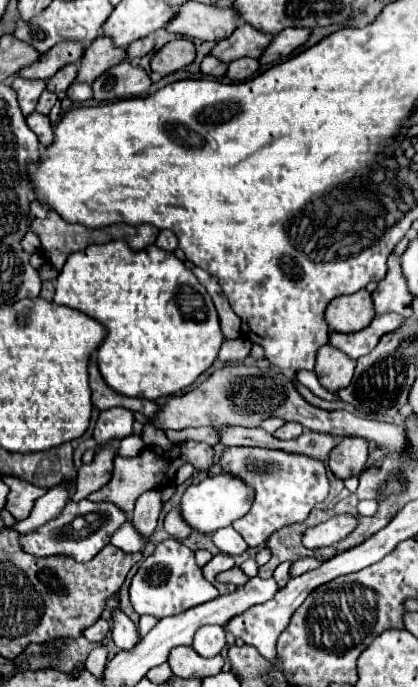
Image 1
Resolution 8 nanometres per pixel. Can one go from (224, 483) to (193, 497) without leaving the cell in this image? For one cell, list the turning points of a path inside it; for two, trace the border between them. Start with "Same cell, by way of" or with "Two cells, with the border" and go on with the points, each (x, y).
Same cell, by way of (208, 487)

